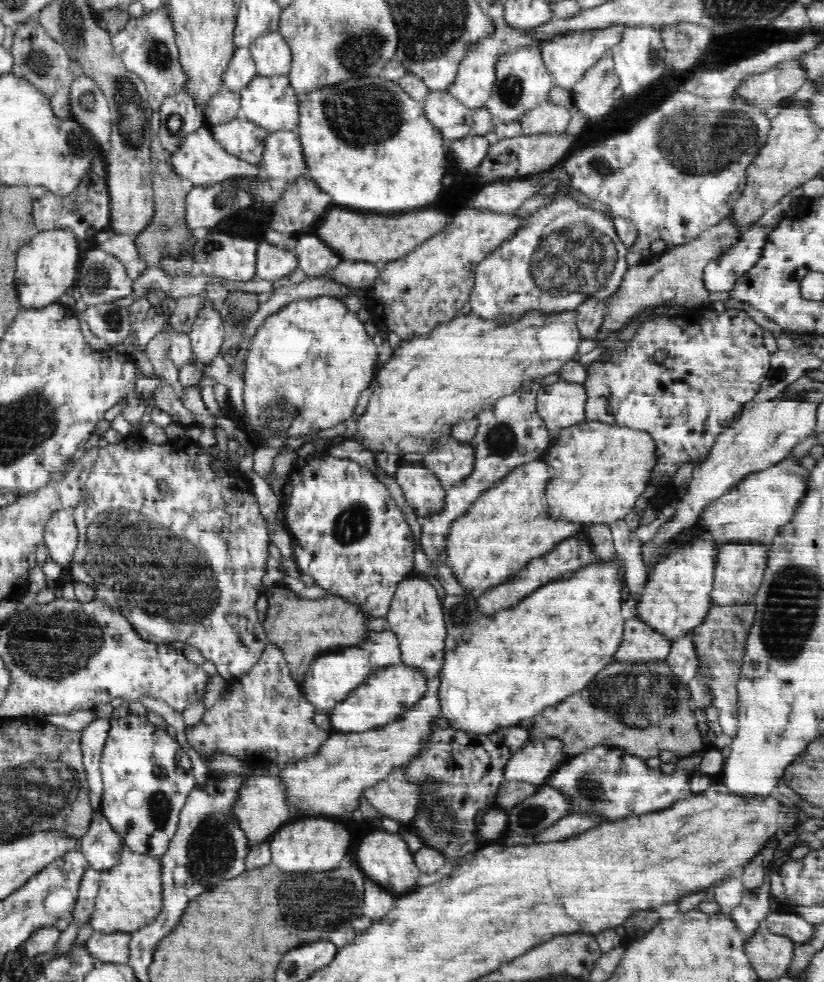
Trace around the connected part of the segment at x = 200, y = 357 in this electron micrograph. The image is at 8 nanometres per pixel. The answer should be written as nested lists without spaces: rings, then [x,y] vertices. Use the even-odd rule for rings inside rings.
[[[211,305],[203,307],[188,335],[192,358],[186,362],[186,365],[196,367],[202,373],[202,377],[206,376],[205,370],[220,355],[225,343],[225,330],[220,313]]]

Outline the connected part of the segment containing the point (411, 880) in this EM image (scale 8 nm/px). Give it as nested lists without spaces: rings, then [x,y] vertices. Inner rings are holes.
[[[378,830],[378,832],[366,834],[358,846],[356,860],[368,879],[378,883],[391,894],[404,895],[416,889],[420,869],[413,861],[413,853],[410,852],[408,845],[402,841],[402,837],[398,833],[388,834]]]

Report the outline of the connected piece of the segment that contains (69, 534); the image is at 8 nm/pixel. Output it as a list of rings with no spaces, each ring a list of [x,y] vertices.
[[[72,509],[53,511],[43,527],[43,543],[48,548],[49,560],[70,567],[77,547],[77,528]]]

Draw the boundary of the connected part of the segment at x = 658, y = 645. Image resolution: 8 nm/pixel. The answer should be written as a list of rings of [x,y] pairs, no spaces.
[[[627,619],[624,641],[616,654],[616,660],[630,663],[666,663],[672,654],[674,639],[662,634],[640,619]]]

